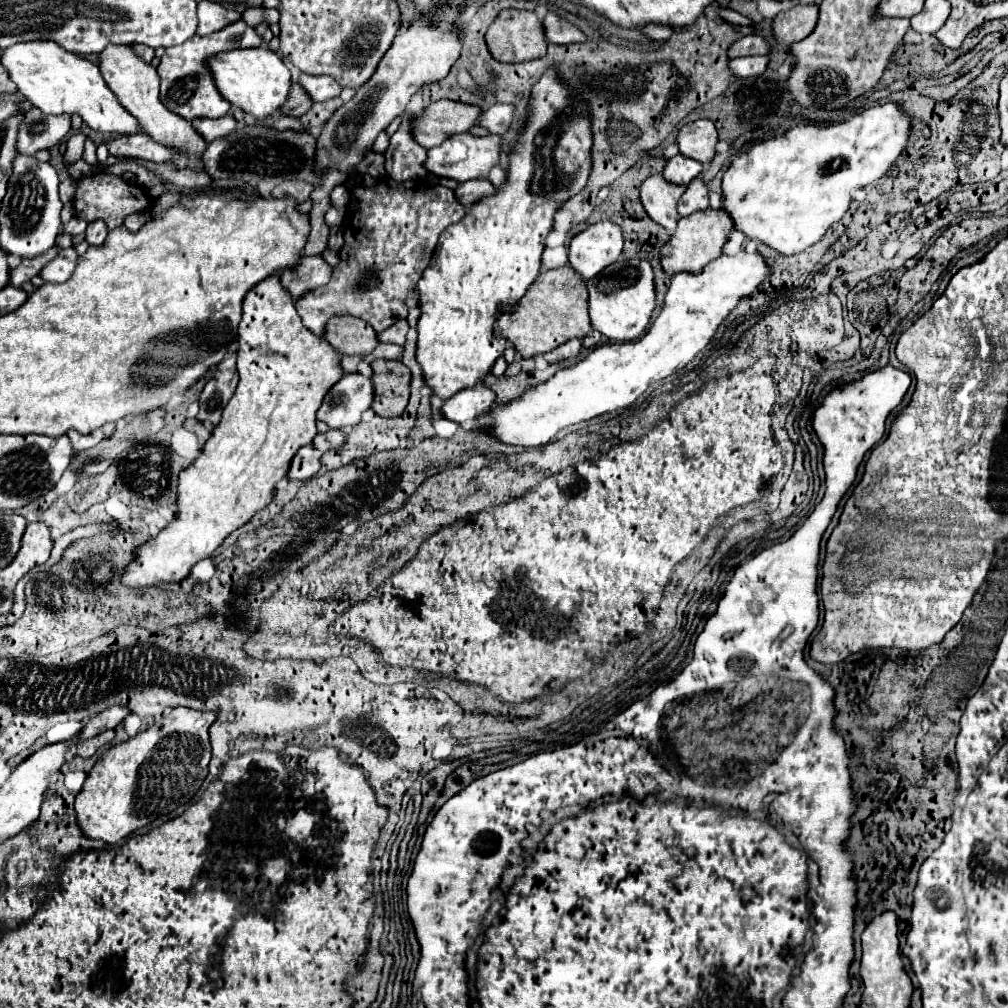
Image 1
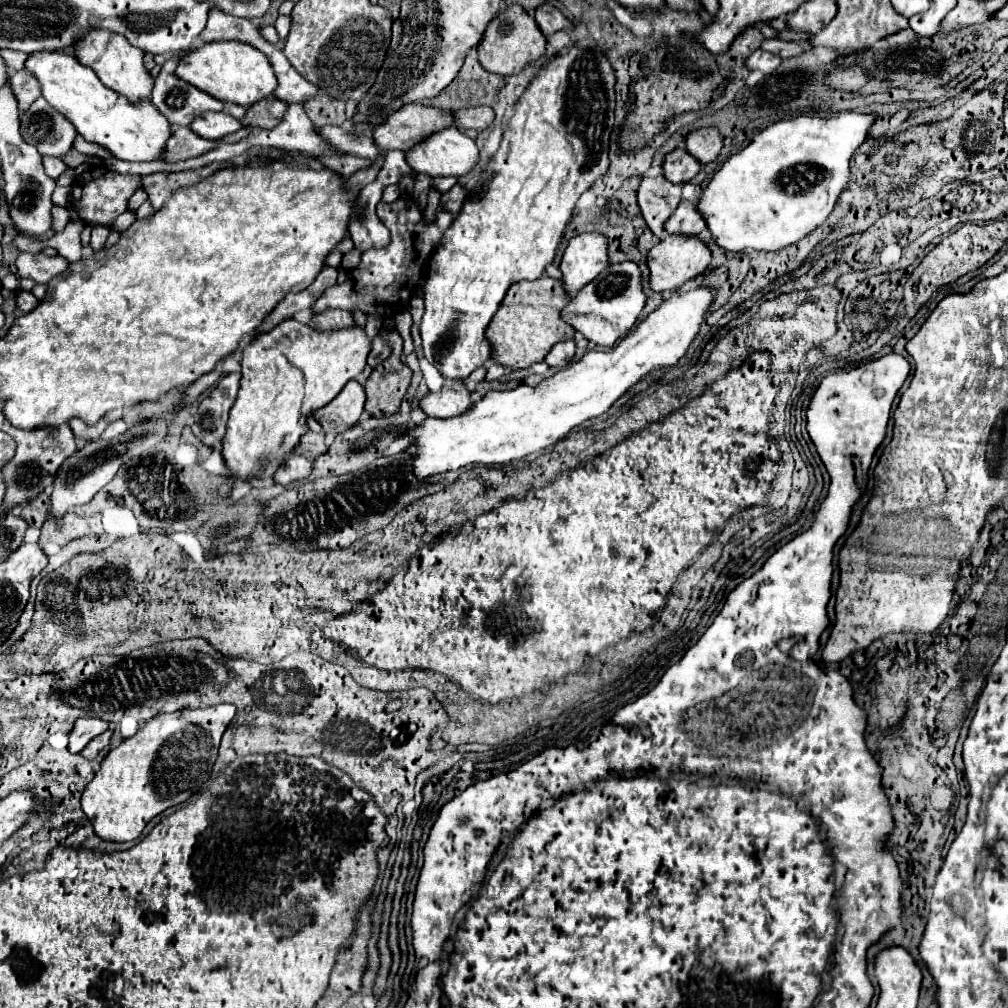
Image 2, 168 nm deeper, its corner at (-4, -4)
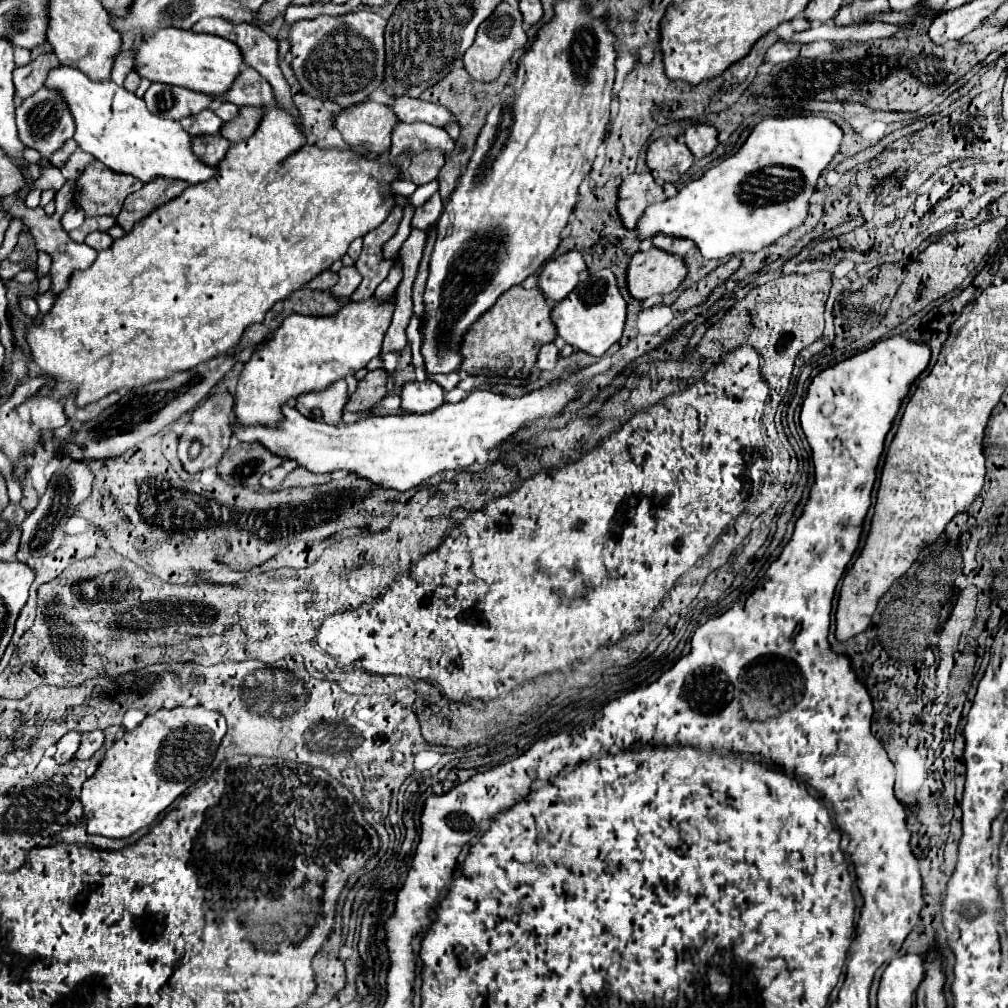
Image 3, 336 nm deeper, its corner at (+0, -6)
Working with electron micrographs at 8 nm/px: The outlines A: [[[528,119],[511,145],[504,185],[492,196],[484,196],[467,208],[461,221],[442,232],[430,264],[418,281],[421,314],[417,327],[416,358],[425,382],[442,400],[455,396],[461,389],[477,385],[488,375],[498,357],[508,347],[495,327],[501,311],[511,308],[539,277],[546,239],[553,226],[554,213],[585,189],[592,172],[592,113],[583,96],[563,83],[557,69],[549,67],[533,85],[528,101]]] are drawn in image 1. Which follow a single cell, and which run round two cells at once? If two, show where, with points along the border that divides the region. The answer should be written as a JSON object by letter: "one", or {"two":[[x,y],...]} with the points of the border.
{"A":"one"}

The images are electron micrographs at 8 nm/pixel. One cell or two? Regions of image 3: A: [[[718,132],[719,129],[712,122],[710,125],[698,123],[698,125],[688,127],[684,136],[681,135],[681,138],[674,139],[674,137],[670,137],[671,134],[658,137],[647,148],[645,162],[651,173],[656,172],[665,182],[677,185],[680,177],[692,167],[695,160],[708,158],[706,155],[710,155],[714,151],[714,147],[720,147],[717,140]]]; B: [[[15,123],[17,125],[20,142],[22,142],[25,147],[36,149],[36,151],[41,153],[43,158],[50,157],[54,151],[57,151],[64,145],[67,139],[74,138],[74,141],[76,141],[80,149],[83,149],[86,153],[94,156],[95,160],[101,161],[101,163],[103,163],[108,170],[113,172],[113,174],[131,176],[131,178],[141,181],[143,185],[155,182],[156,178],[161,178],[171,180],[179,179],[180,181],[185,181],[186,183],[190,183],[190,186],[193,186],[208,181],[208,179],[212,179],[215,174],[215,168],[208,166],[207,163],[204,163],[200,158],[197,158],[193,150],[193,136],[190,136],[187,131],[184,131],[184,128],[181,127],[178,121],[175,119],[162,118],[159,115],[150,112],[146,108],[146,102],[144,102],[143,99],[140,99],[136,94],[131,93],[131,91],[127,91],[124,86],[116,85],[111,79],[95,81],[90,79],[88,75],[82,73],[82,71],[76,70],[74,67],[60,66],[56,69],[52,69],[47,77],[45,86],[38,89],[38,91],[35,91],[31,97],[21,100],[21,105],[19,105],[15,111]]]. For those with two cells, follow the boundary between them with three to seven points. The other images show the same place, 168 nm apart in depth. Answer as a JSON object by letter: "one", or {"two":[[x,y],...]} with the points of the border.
{"A":{"two":[[681,137],[683,143],[695,159]]},"B":{"two":[[45,86],[56,89],[63,97],[73,118],[73,137]]}}

